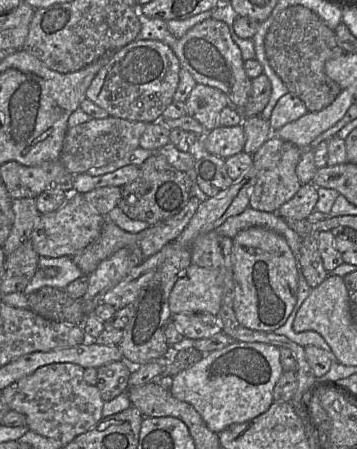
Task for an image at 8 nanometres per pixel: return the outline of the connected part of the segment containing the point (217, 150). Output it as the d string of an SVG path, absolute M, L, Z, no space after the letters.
M241 125L233 127L219 126L207 132L200 140L200 150L223 159L243 151L245 134Z

